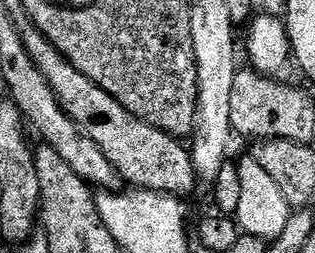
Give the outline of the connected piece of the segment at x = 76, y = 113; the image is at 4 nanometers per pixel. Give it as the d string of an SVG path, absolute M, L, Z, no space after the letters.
M35 27L23 30L24 42L28 54L40 71L46 75L56 98L60 100L70 120L86 136L94 139L113 165L132 187L144 187L149 184L148 177L156 177L155 184L164 191L192 189L198 185L192 155L187 144L179 145L177 138L166 133L157 125L151 125L141 117L135 117L129 109L122 107L102 87L90 80L82 71L78 71L58 50L48 42L48 38Z

